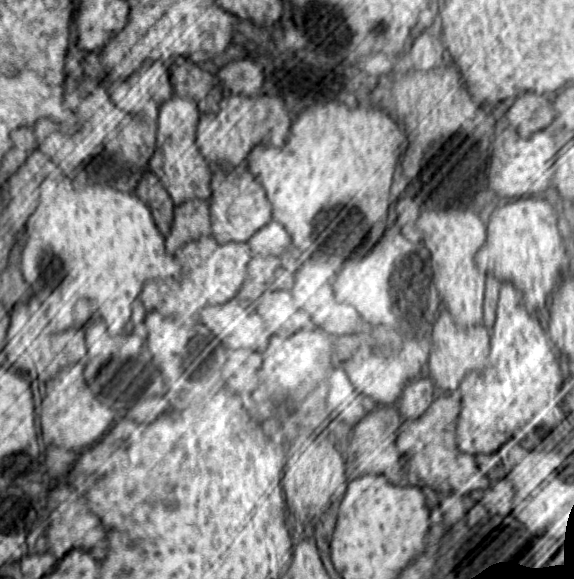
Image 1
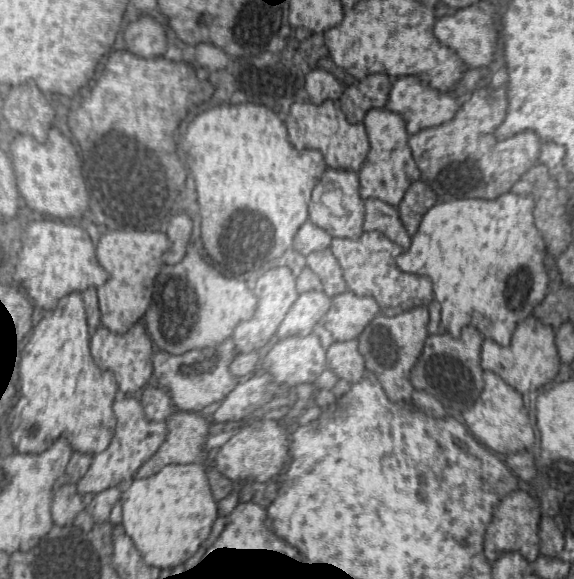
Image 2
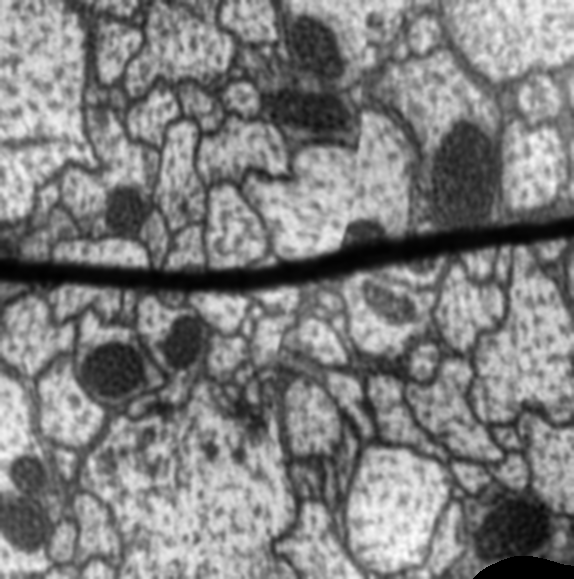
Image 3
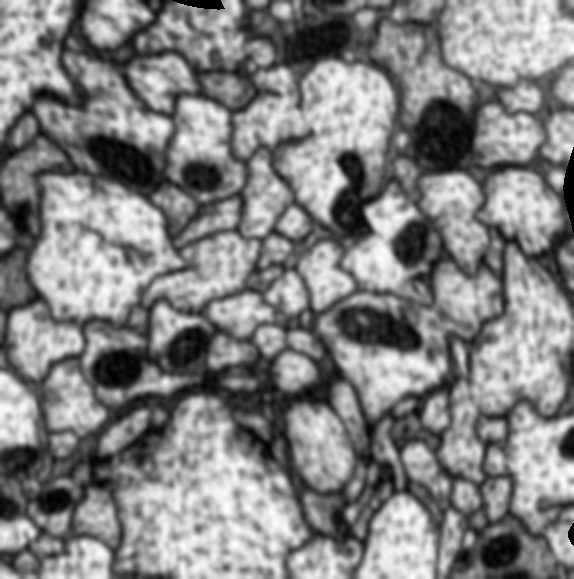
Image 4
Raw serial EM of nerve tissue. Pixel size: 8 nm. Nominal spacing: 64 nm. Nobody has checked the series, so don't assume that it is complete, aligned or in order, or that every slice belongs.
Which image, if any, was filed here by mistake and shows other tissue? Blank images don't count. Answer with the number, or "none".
none

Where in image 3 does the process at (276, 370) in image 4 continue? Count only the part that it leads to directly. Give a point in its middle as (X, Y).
(313, 338)

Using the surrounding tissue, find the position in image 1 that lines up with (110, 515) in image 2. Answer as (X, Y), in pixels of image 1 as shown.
(443, 517)

